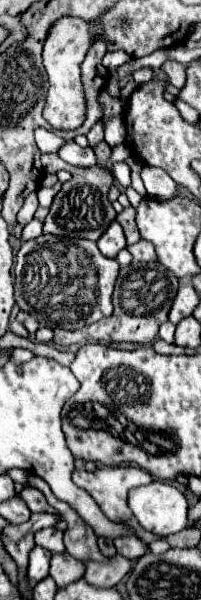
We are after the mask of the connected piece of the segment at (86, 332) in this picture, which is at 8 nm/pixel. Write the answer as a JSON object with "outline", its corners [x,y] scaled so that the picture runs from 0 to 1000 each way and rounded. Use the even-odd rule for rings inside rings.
{"outline":[[[657,437],[647,443],[607,443],[577,480],[567,480],[567,523],[547,530],[507,530],[448,543],[418,543],[398,550],[269,550],[269,573],[299,577],[358,577],[358,573],[428,573],[428,570],[498,570],[498,573],[557,573],[557,570],[667,570],[667,573],[756,573],[786,560],[786,547],[806,537],[836,533],[836,517],[856,510],[856,500],[876,493],[896,470],[886,463],[826,450],[796,437]]]}

